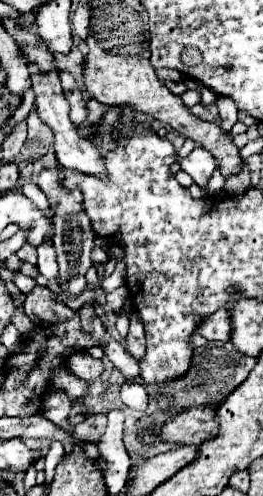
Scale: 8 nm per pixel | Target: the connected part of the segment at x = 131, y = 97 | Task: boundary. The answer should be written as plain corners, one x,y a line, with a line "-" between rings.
89,49
87,63
85,63
85,89
89,95
93,95
99,103
107,107
119,107
119,105
131,105
139,113
147,113
155,117
161,123
171,125
173,131
181,133
183,137
199,143
199,147
207,149
215,159
217,167
223,173
223,177
237,175
241,171
243,159
239,155
239,149
233,145
233,141
223,133
217,125
199,121
199,117
193,117
181,97
173,95
155,75
155,69
151,67
151,49
139,49
139,53
131,53
131,57
119,57
119,53
105,53
105,49

